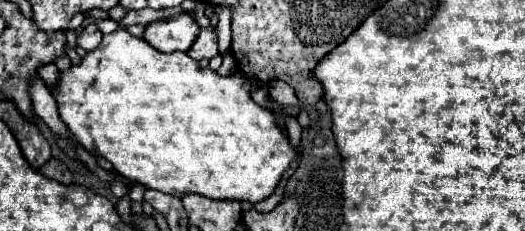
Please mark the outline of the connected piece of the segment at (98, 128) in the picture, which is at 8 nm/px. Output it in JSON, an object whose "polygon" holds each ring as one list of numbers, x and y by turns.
{"polygon":[[122,27,112,31,110,35,104,35,98,49,86,53,86,57,82,57,82,61,78,65,72,65,70,69,60,71,58,73,58,83,56,83,56,89,52,91,52,95,54,95,56,103,58,103,60,119,68,127,70,137,80,147,84,147,94,157,98,153,104,159,108,159,122,177,126,177,126,179,130,179,134,183,140,183,144,187,156,189,156,191,176,195,176,197,184,197,186,193,198,193,198,195,204,195,204,197,210,197,210,199,236,199,236,201,258,203,258,201,262,201,262,199,266,199,266,197,270,197,274,193,282,173,296,159,296,151,290,147,288,137,282,133,282,129,278,129,278,125,274,123,272,113,252,101,248,79,242,73,236,73,232,77,220,77,210,67,200,67,198,61,194,61,186,53,182,53,182,51,160,53,158,49,148,45,144,39,138,39,138,37,130,35]]}

